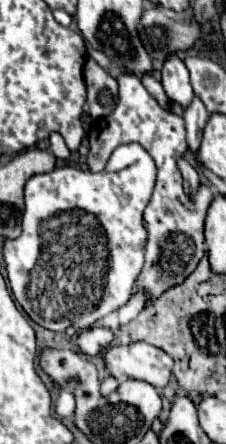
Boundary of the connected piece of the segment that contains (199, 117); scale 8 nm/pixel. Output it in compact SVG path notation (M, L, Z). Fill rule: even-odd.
M194 97L192 105L184 109L184 121L186 121L186 141L188 141L188 151L192 155L198 153L200 141L202 141L202 131L208 123L210 113L206 111L204 103L200 103L198 97Z

